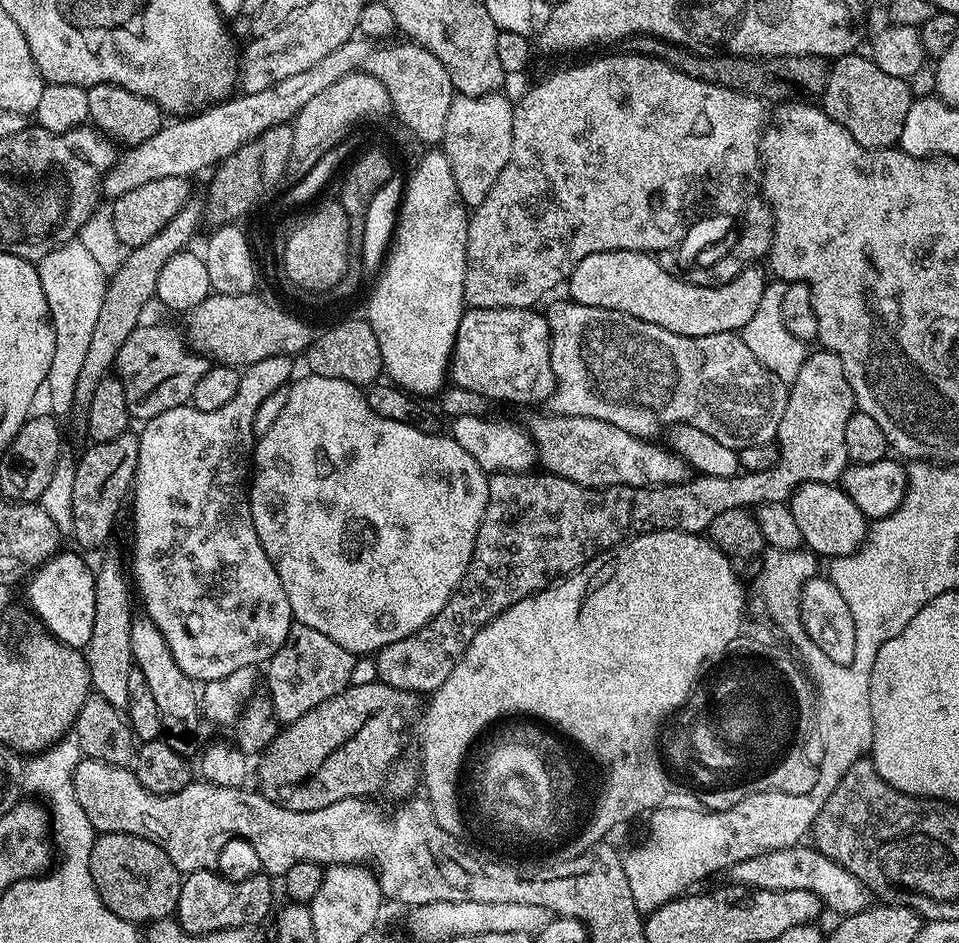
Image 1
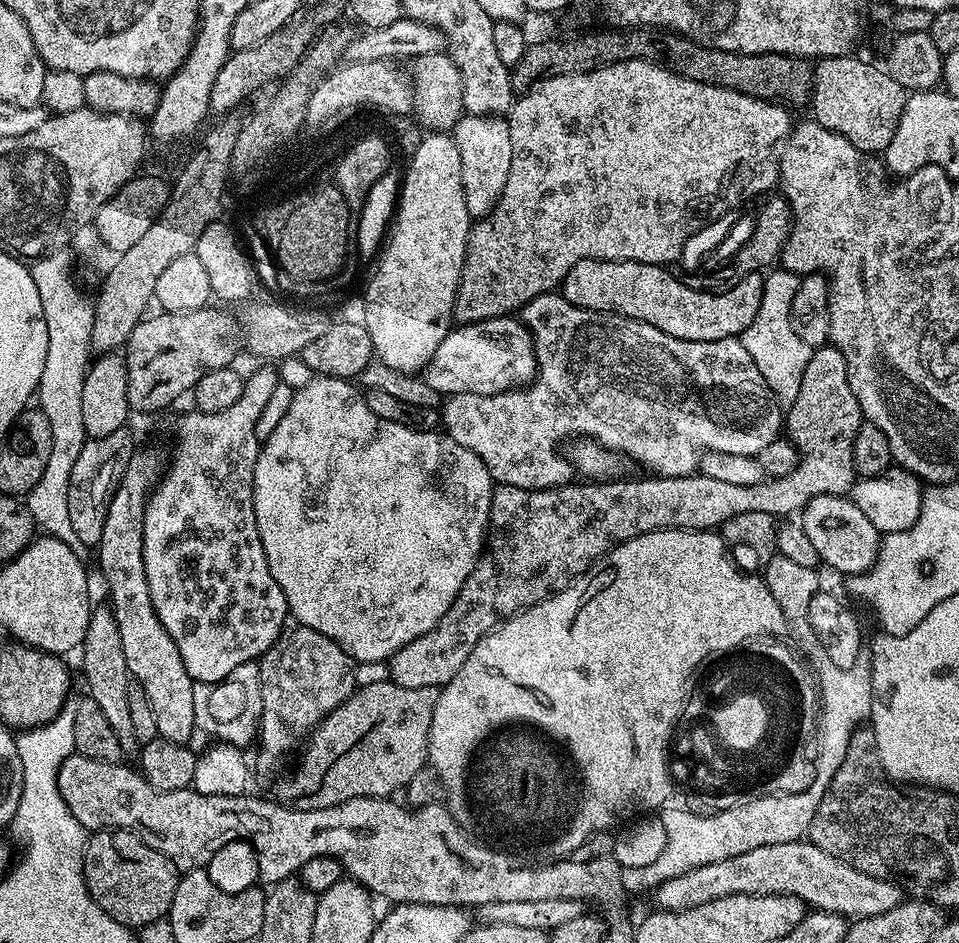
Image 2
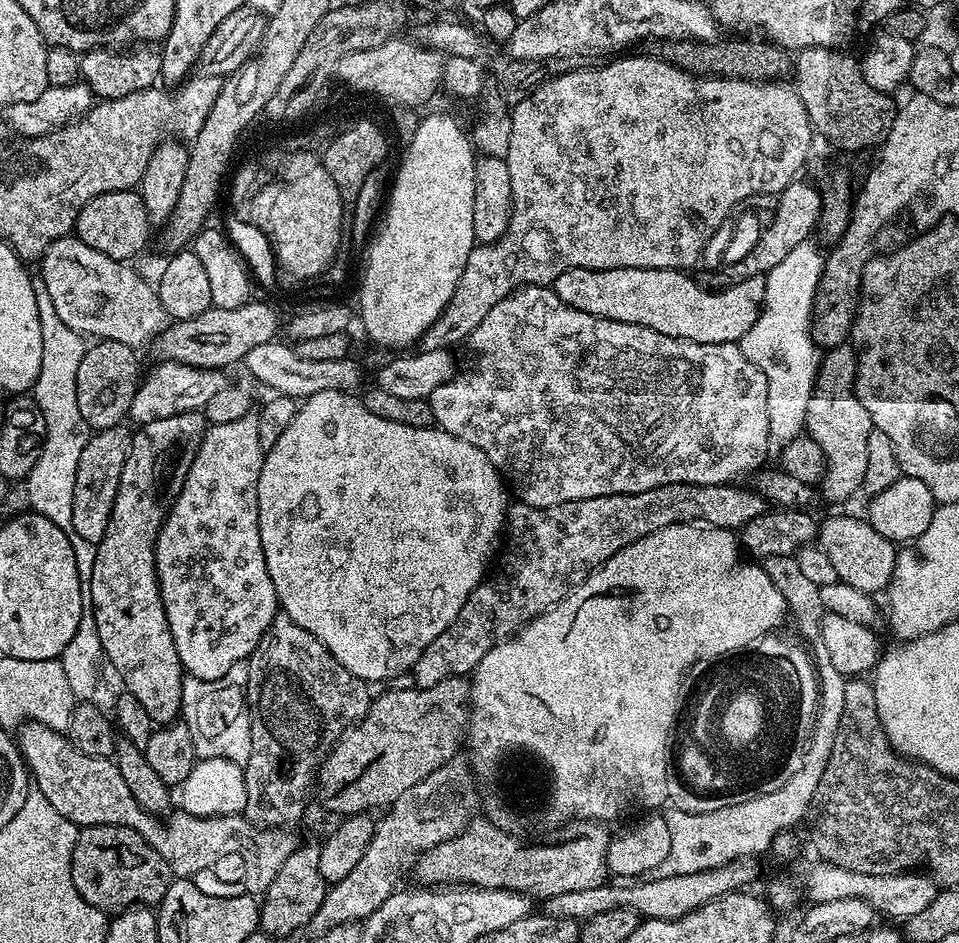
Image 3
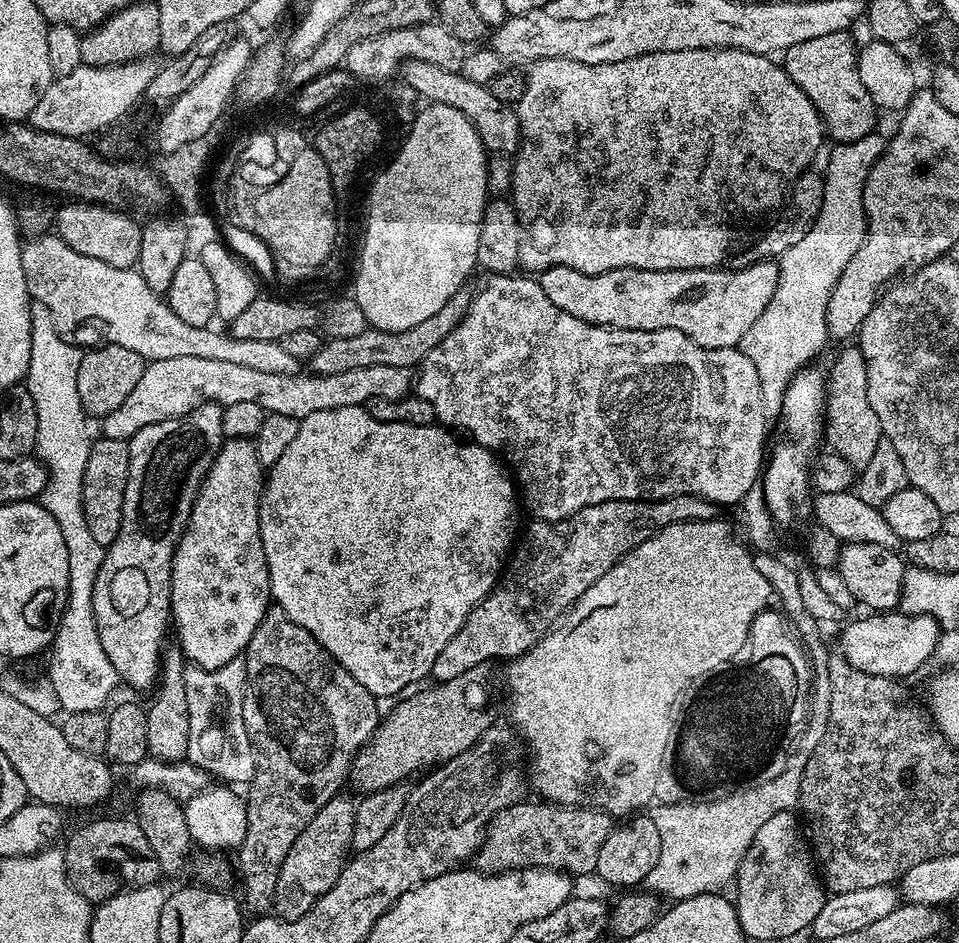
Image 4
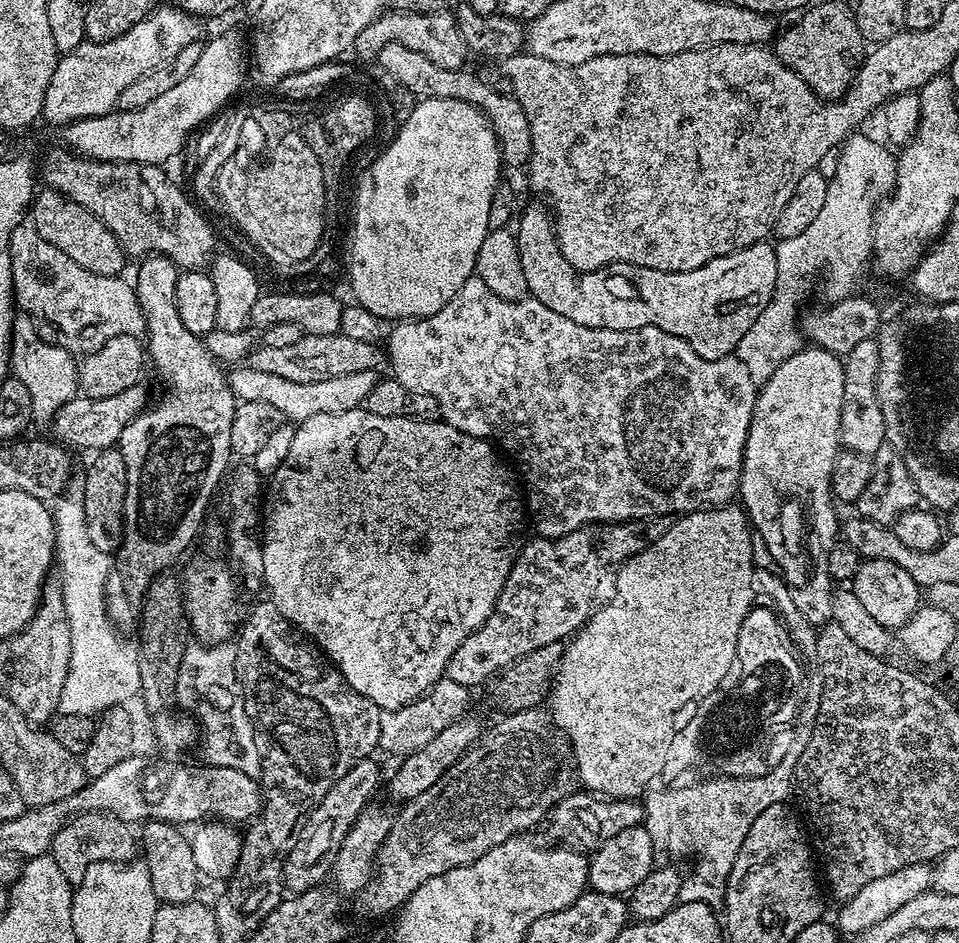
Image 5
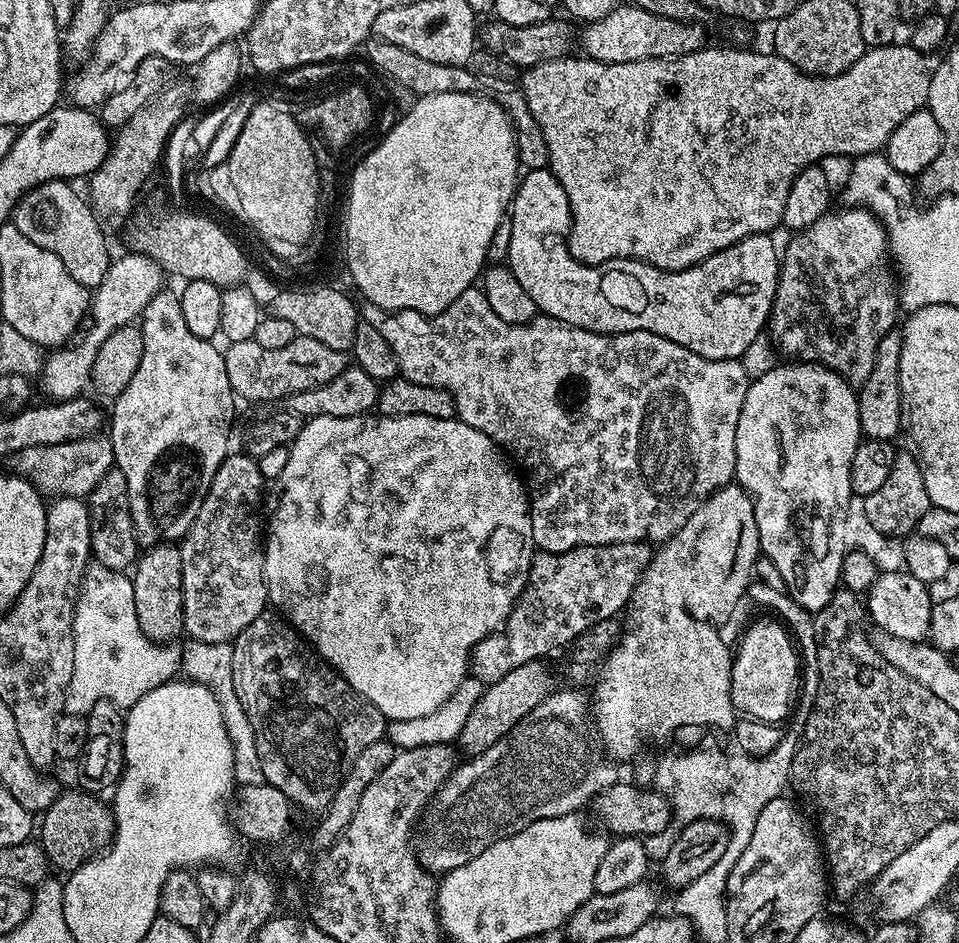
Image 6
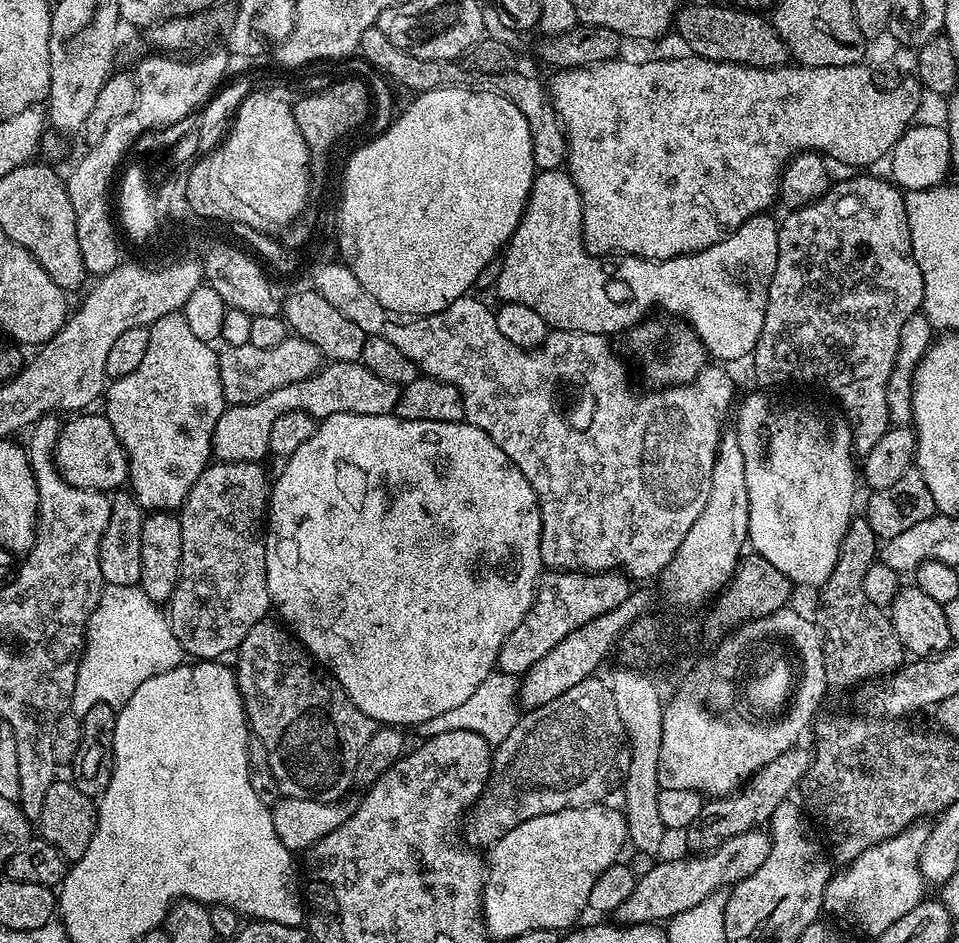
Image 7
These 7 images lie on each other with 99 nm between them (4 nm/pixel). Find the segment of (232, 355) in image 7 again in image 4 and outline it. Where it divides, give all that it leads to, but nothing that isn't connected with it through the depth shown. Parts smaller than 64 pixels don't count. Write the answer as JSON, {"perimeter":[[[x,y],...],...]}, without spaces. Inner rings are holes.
{"perimeter":[[[464,290],[456,292],[454,298],[450,298],[446,306],[442,306],[442,310],[438,310],[438,314],[433,314],[431,318],[426,318],[426,322],[410,330],[387,332],[369,326],[354,338],[325,339],[311,358],[311,371],[317,376],[325,376],[342,374],[342,370],[358,370],[362,366],[402,366],[409,370],[415,369],[424,356],[436,348],[438,342],[442,342],[442,338],[446,338],[446,334],[450,334],[450,330],[458,326],[458,322],[462,322],[468,312],[470,299],[469,293],[466,293]]]}

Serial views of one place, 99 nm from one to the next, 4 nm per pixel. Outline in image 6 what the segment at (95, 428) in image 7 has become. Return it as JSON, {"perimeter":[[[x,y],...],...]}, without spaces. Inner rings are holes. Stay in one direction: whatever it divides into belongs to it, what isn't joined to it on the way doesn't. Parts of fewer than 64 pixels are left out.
{"perimeter":[[[104,434],[83,436],[70,442],[58,442],[50,446],[26,446],[7,457],[6,464],[15,475],[29,480],[41,496],[79,496],[86,498],[106,478],[106,474],[116,462],[111,439]]]}

